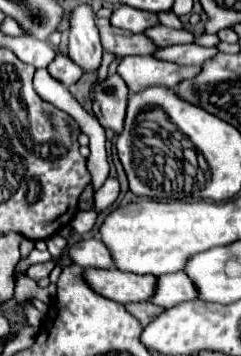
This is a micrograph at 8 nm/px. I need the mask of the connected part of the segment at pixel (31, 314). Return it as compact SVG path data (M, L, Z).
M28 300L28 302L24 302L26 304L26 322L30 324L30 326L40 326L42 324L42 312L38 312L34 306L32 306L32 302Z

